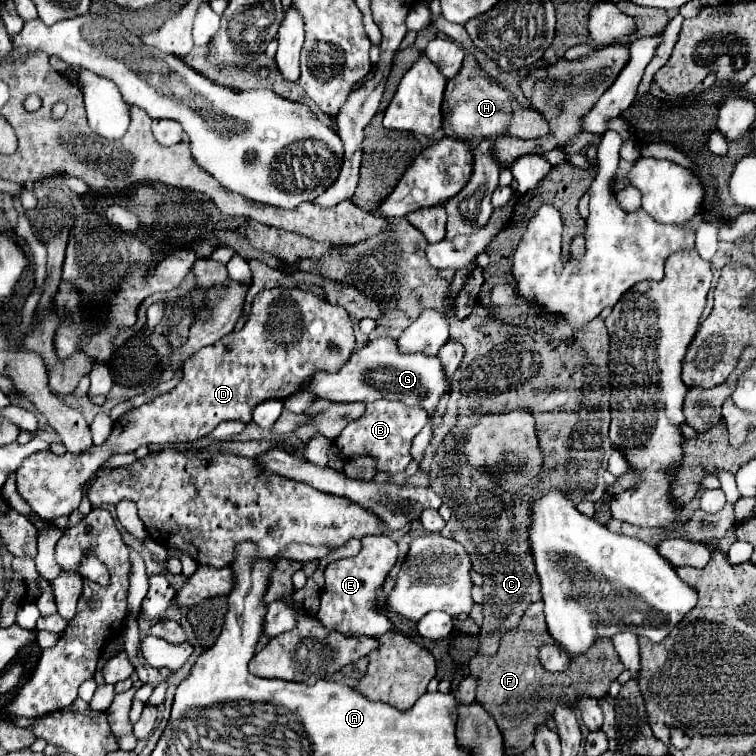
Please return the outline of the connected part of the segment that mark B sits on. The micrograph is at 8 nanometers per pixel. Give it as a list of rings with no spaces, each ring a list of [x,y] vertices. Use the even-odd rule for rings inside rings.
[[[378,400],[372,404],[366,404],[366,412],[352,420],[340,436],[334,440],[334,446],[344,454],[346,458],[352,456],[372,456],[376,470],[378,472],[404,472],[408,462],[412,460],[410,456],[410,444],[412,438],[428,424],[428,412],[418,406],[406,406],[402,402],[392,402],[392,400]]]

